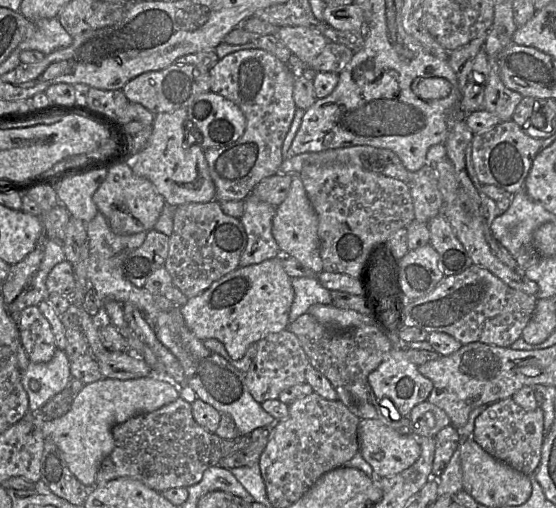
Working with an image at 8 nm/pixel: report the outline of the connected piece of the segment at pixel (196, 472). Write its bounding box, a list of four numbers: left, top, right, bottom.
[95,397,249,492]

